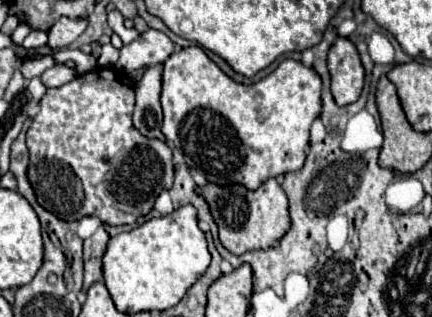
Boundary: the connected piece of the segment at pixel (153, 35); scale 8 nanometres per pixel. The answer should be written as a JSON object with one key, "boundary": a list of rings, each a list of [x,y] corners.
{"boundary":[[[149,29],[145,33],[141,33],[139,39],[135,39],[133,43],[129,43],[121,49],[117,69],[131,73],[133,69],[139,69],[139,67],[163,63],[173,53],[173,49],[175,49],[175,45],[165,33]]]}

